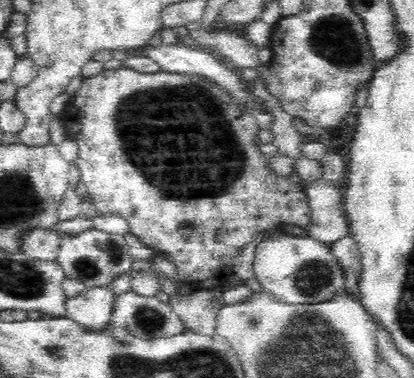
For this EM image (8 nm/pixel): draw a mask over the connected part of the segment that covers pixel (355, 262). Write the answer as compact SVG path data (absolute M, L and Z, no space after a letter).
M348 235L342 240L334 242L331 246L331 252L344 271L344 290L352 299L356 299L363 306L362 295L359 291L362 263L358 244L351 238L351 235Z

